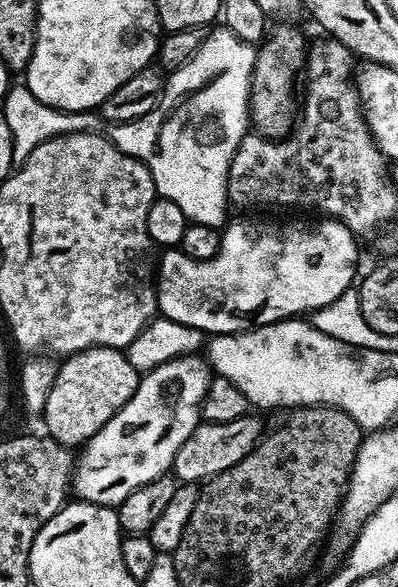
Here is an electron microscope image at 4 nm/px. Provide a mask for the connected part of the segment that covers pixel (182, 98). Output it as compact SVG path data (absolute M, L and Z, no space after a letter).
M223 25L209 30L202 49L190 57L178 70L167 76L162 94L155 105L144 114L111 128L112 144L119 151L134 157L148 167L159 198L174 201L182 213L193 223L210 225L217 229L225 226L230 208L229 180L232 158L240 148L240 142L250 131L248 93L252 89L252 70L256 64L257 48L242 41Z

